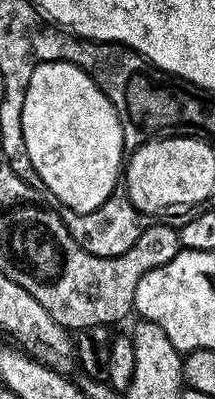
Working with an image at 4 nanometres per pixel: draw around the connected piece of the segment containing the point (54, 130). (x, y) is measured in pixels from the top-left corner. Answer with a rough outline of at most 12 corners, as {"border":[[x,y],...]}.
{"border":[[72,62],[40,63],[29,160],[71,211],[114,195],[125,127]]}

